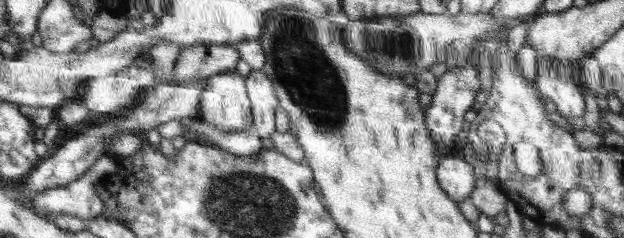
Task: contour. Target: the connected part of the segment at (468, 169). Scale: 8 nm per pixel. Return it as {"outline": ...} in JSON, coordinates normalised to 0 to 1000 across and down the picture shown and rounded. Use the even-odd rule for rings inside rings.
{"outline":[[[742,655],[710,660],[699,706],[704,782],[729,849],[753,832],[763,777],[761,706]]]}

